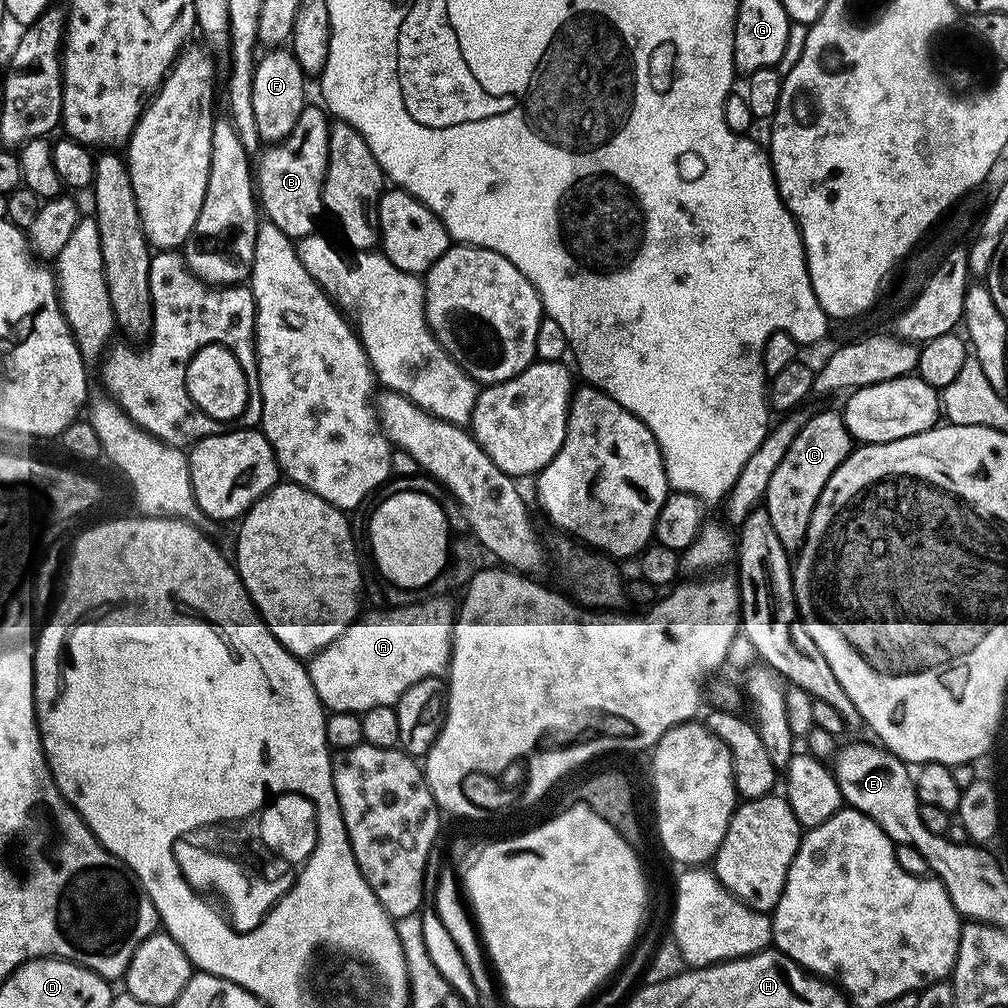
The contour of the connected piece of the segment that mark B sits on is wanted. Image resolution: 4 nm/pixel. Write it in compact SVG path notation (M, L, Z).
M305 106L294 130L279 142L265 147L254 164L254 188L267 219L287 236L313 235L312 223L324 207L324 175L328 165L329 117L323 107Z

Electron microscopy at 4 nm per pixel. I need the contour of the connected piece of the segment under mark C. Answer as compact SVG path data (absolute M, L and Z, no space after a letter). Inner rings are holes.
M839 411L812 414L809 421L798 431L794 442L786 456L782 458L777 470L771 475L769 488L764 494L763 507L768 509L770 522L782 541L782 546L790 554L804 545L808 537L808 523L812 517L814 506L834 470L842 466L842 462L854 447L851 434L847 432Z

